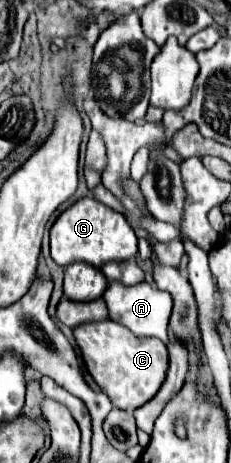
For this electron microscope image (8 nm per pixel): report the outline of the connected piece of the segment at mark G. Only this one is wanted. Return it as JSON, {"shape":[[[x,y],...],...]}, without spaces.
{"shape":[[[91,196],[77,200],[73,206],[61,212],[51,228],[51,258],[59,266],[67,266],[73,262],[87,262],[95,268],[105,262],[121,262],[131,260],[137,254],[137,236],[125,216],[115,212],[113,208],[97,202]]]}

